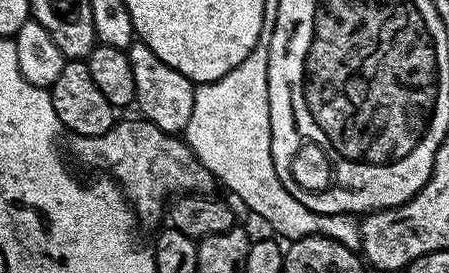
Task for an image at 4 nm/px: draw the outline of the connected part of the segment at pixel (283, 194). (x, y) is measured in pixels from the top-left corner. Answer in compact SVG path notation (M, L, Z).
M265 21L260 30L258 41L254 49L238 66L230 69L226 77L213 83L202 83L196 87L194 93L194 109L190 112L190 121L184 127L182 138L187 143L200 164L212 175L217 184L220 183L228 191L233 191L254 214L260 219L265 219L274 230L275 234L284 241L295 241L302 237L321 235L330 237L351 251L360 251L360 219L355 214L351 215L319 215L314 209L306 209L298 197L294 197L282 185L278 173L274 169L274 161L270 153L270 105L268 104L268 70L270 69L270 40L274 38L272 23Z

